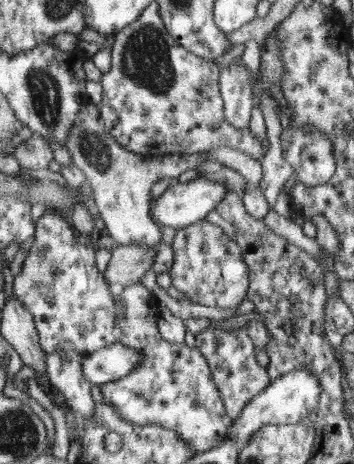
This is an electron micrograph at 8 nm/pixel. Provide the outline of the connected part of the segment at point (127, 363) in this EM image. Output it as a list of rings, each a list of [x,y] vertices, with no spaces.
[[[117,341],[111,347],[83,356],[82,373],[90,383],[102,387],[127,376],[136,368],[138,362],[138,351],[124,347]]]

